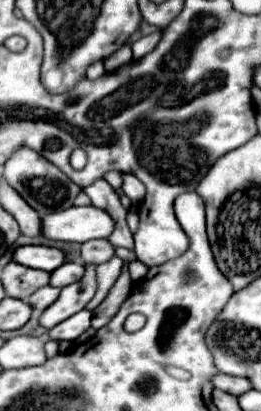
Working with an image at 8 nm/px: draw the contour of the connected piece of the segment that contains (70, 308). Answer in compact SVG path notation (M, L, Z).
M85 265L85 269L87 269L85 279L63 287L59 299L41 313L41 317L39 317L41 327L53 329L57 323L61 323L61 321L69 319L71 315L75 315L77 311L85 309L85 305L95 295L95 267Z

